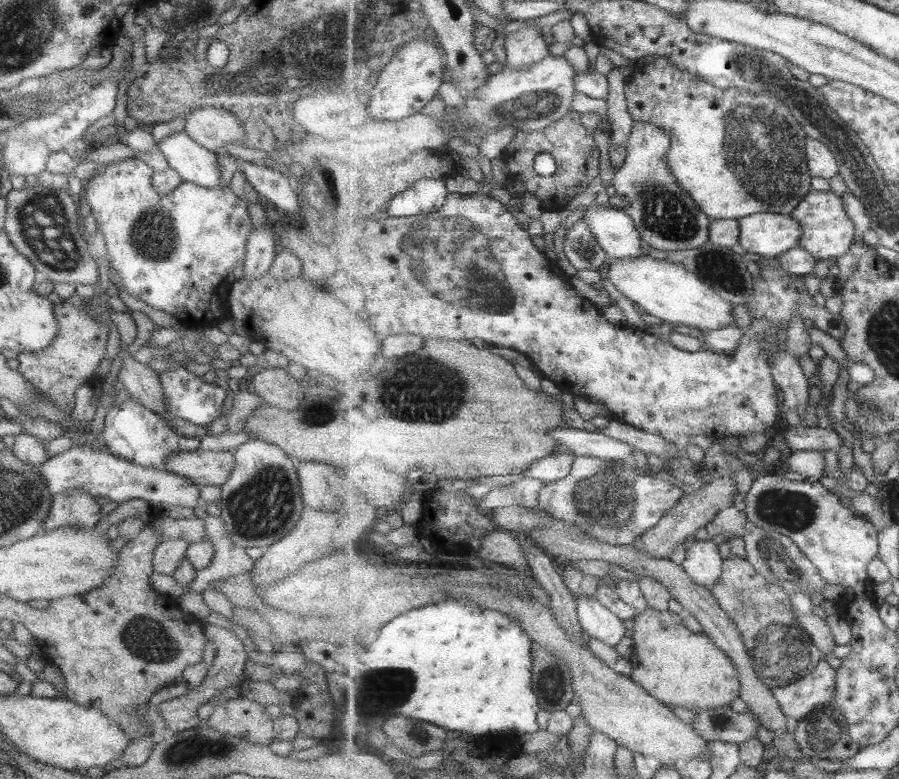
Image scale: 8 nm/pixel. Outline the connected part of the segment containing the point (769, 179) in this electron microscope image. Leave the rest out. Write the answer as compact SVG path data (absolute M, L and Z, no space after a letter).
M662 56L650 64L634 65L633 72L626 79L626 97L628 101L628 112L630 112L633 120L642 121L642 123L654 123L664 129L668 135L672 136L673 144L669 154L670 167L672 167L674 175L680 182L682 188L690 192L690 195L694 197L696 203L713 220L740 220L746 216L756 215L762 212L774 212L792 216L800 207L800 204L813 192L813 173L809 166L808 152L810 136L801 120L798 120L794 116L792 108L780 96L776 96L773 91L762 90L762 92L754 93L742 88L730 88L730 90L718 88L716 84L710 84L709 81L696 76L690 70L678 68L678 64L674 64L672 60L668 60L666 56Z

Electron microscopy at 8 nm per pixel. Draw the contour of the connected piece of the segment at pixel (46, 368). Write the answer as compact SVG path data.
M54 310L55 319L59 323L59 334L54 337L52 344L42 351L19 352L17 368L26 381L34 385L38 395L62 411L71 413L76 404L76 390L84 383L95 382L98 377L96 368L106 356L109 328L103 324L90 326L86 314L77 310Z

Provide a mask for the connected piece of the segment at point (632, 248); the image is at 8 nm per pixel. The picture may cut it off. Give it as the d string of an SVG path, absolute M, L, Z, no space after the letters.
M593 204L584 220L597 236L600 245L608 252L610 260L647 256L645 241L638 231L634 218L622 210Z

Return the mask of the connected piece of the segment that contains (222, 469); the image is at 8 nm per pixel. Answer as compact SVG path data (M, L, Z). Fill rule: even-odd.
M180 451L167 456L165 471L186 476L194 484L222 486L229 478L235 466L233 451Z

